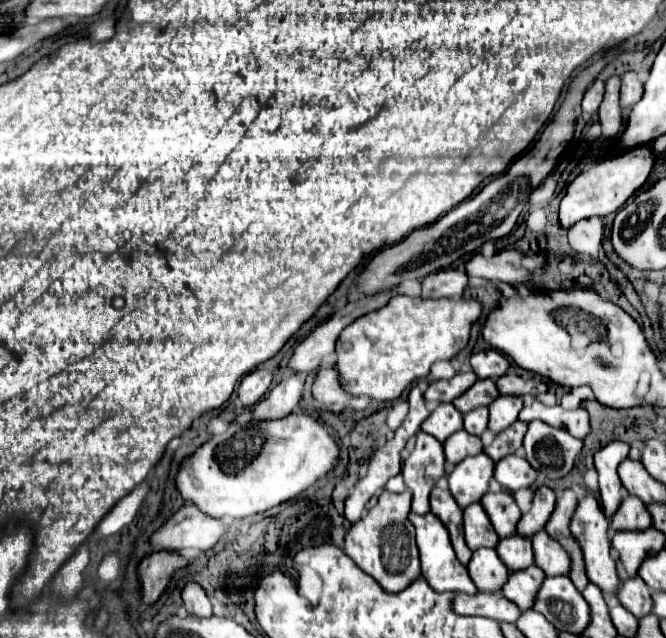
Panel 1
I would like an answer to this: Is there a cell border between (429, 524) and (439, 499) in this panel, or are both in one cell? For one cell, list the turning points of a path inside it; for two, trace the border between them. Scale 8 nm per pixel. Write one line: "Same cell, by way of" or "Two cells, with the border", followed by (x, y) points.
Two cells, with the border (431, 511), (432, 514), (435, 514), (442, 521), (442, 524), (444, 524), (446, 530), (448, 530), (452, 546), (454, 547), (456, 558), (466, 567)

